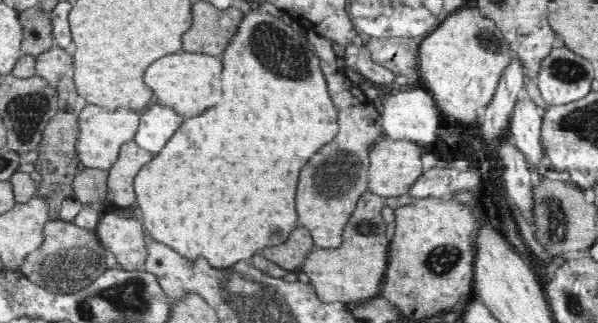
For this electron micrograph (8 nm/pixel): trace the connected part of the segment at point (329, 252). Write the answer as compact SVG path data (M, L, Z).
M369 190L363 192L345 228L340 246L322 248L314 246L304 255L301 270L307 274L315 293L323 302L361 303L379 296L380 279L387 270L387 223L381 212L386 200Z

